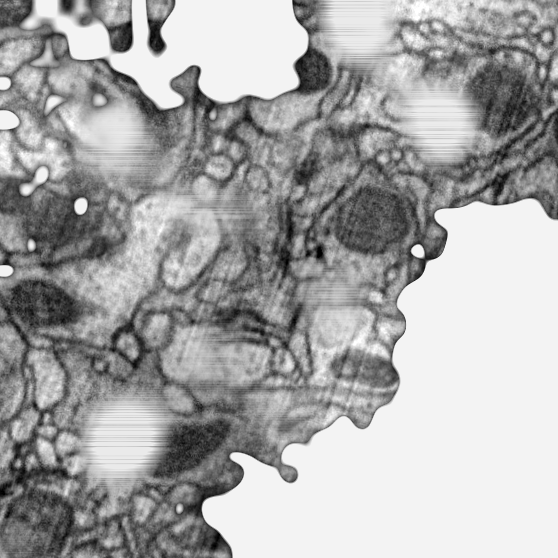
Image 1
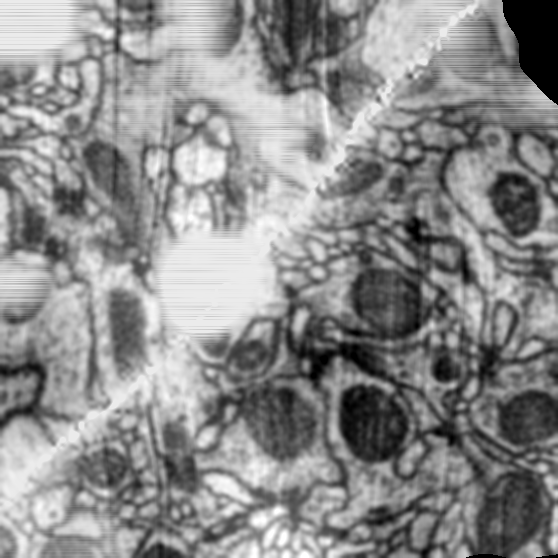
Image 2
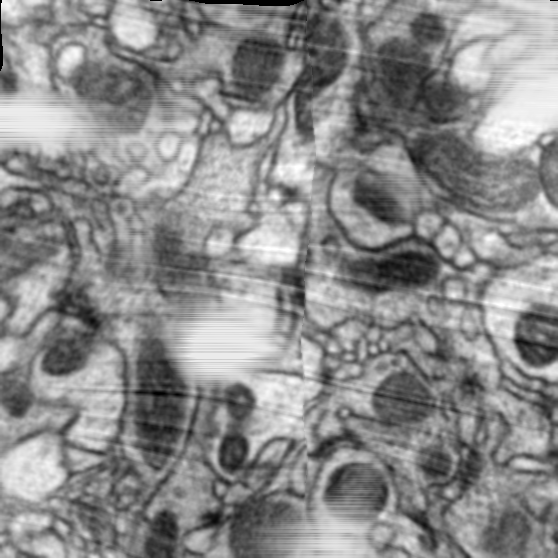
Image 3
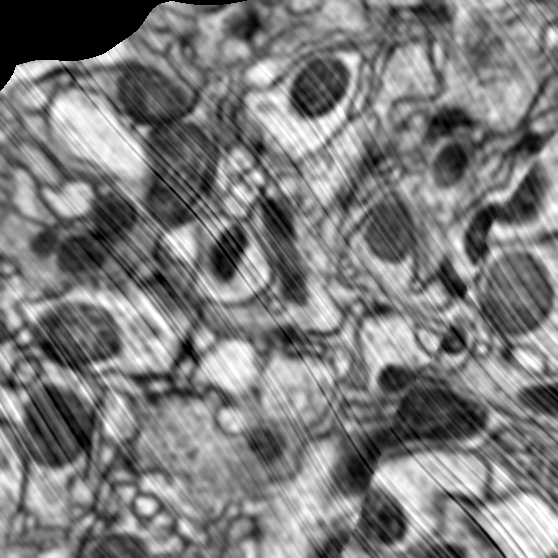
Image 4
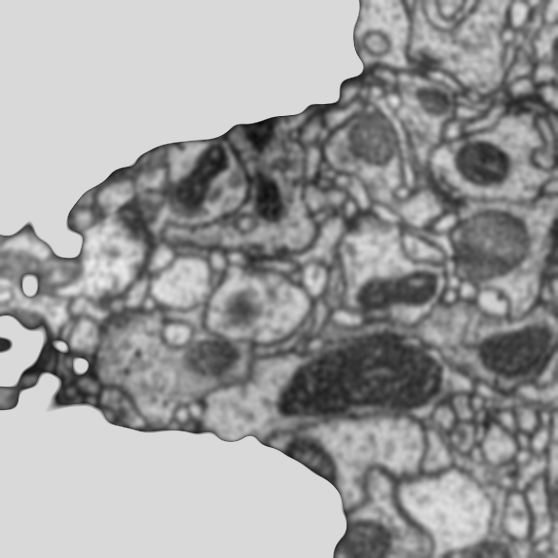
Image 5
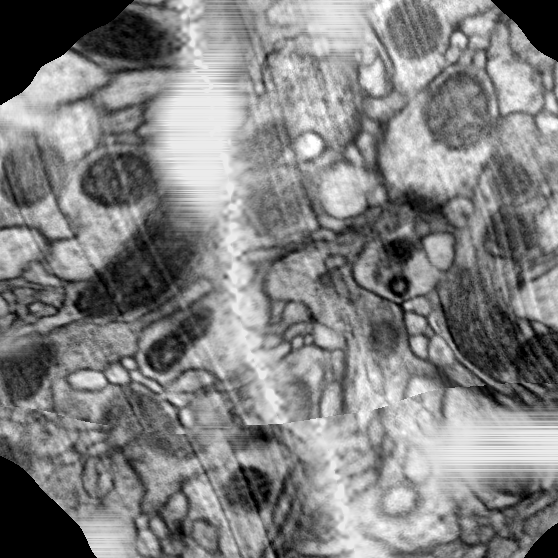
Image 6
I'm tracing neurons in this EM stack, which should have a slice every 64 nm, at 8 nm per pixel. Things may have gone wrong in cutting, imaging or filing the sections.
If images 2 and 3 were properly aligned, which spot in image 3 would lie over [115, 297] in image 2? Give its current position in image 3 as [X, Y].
[151, 365]

